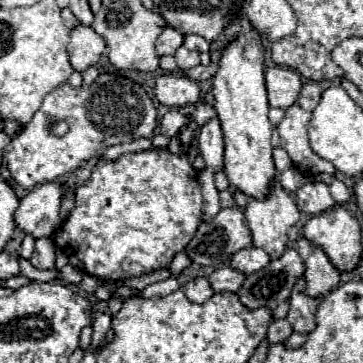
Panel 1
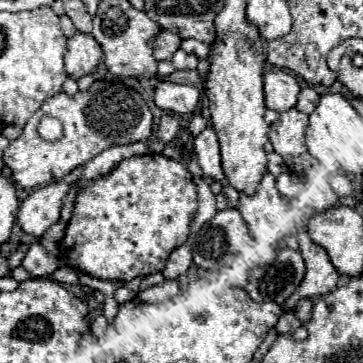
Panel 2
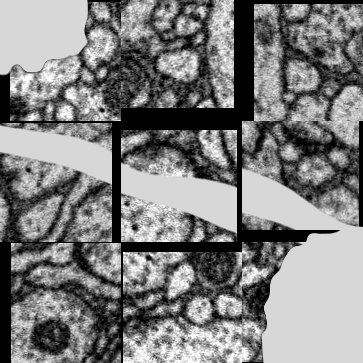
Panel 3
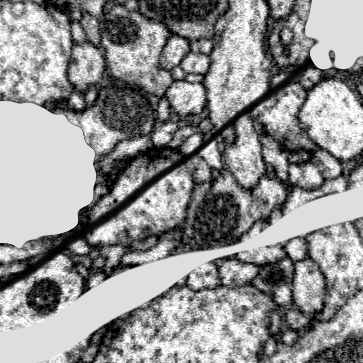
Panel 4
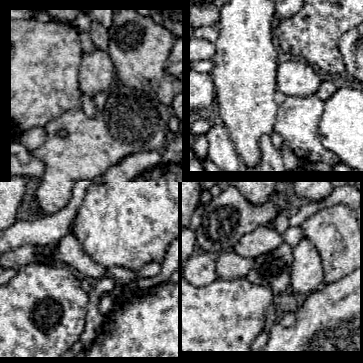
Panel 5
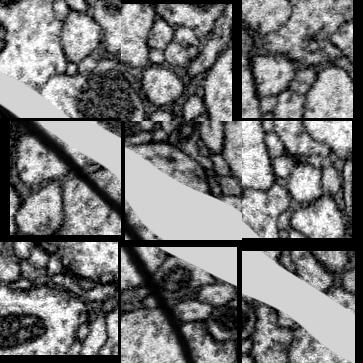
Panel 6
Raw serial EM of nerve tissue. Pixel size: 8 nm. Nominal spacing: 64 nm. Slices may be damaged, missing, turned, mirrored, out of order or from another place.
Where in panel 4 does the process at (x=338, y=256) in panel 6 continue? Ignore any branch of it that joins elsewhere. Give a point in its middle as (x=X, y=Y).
(x=348, y=263)

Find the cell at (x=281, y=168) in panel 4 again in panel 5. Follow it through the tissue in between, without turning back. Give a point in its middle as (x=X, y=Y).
(x=291, y=161)

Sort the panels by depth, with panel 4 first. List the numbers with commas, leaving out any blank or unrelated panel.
4, 5, 3, 2, 1, 6

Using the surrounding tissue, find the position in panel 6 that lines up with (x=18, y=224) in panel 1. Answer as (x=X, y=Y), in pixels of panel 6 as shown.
(x=24, y=225)

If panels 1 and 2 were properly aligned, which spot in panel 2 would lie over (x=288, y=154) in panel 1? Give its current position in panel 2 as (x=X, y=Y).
(x=284, y=157)

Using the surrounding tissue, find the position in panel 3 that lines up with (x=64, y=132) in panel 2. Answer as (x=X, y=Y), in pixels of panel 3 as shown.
(x=82, y=116)

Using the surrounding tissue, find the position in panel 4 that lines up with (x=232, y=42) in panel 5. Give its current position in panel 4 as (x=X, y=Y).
(x=226, y=53)

